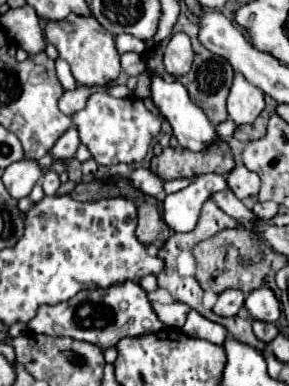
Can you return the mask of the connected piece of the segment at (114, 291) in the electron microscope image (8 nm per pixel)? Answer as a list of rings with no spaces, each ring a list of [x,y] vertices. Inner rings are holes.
[[[128,280],[128,284],[114,284],[106,290],[84,290],[74,298],[57,305],[42,305],[36,318],[28,322],[28,330],[48,336],[66,336],[96,344],[98,348],[112,348],[124,336],[142,336],[166,328],[154,314],[146,292]]]

